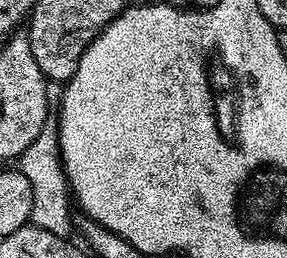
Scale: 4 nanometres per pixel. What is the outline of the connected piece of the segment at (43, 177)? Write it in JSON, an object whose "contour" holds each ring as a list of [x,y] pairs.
{"contour":[[[51,85],[47,90],[48,114],[42,130],[34,144],[27,148],[20,156],[18,170],[30,181],[31,189],[34,191],[35,208],[31,212],[31,225],[44,229],[55,236],[69,237],[71,228],[74,228],[70,220],[70,189],[64,174],[63,164],[60,156],[60,126],[59,115],[54,113],[59,109],[62,90],[59,85]]]}

